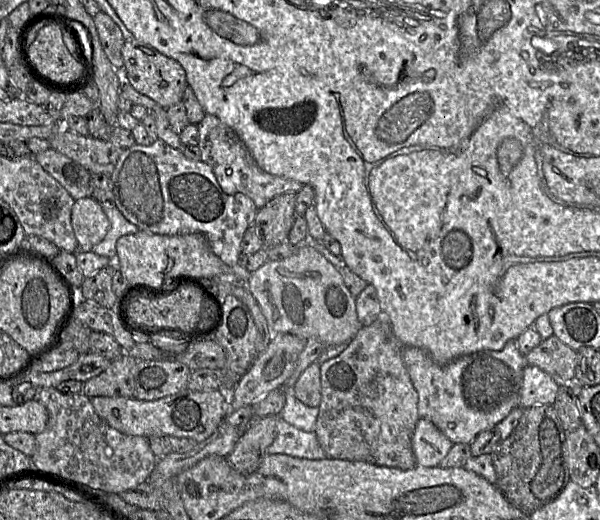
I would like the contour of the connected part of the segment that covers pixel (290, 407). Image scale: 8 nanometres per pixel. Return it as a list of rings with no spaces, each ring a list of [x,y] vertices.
[[[282,386],[281,389],[286,394],[286,401],[278,418],[305,432],[314,431],[319,413],[318,407],[309,407],[303,404],[294,395],[293,388]]]

